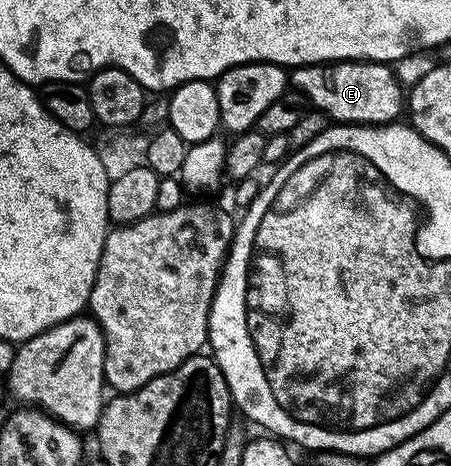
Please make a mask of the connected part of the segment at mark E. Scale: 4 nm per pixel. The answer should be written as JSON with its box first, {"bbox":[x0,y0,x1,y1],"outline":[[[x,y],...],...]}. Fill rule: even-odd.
{"bbox":[290,60,406,126],"outline":[[[337,60],[334,64],[325,64],[322,75],[314,65],[297,67],[291,72],[290,83],[295,90],[306,93],[309,104],[315,110],[323,112],[337,124],[383,126],[397,122],[406,103],[404,92],[392,70],[389,64],[372,60]]]}

